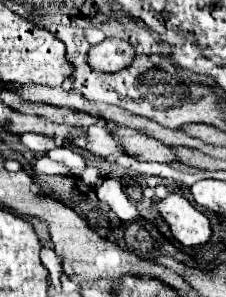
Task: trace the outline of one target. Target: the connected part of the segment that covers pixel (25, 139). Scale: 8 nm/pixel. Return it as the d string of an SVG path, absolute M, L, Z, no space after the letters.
M24 134L20 138L22 138L22 144L26 144L36 154L46 154L46 152L50 152L54 148L54 140L46 138L42 134Z

